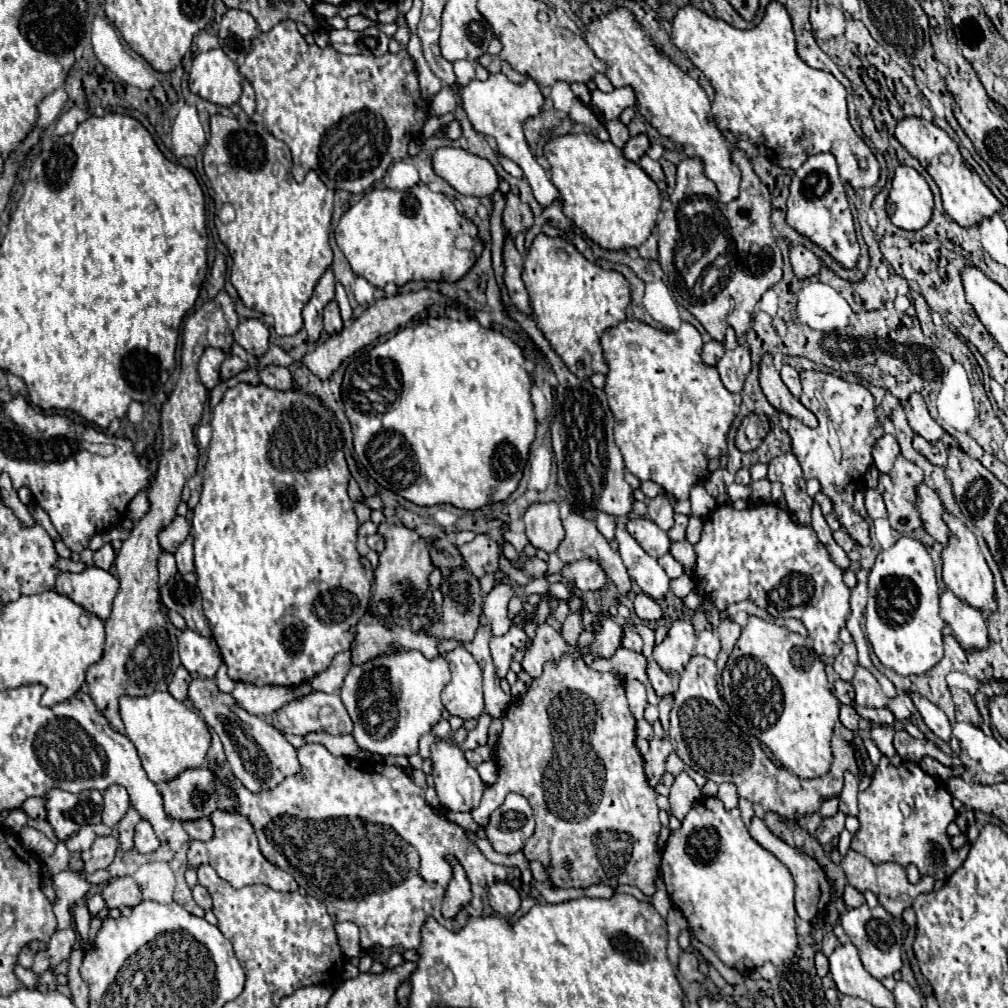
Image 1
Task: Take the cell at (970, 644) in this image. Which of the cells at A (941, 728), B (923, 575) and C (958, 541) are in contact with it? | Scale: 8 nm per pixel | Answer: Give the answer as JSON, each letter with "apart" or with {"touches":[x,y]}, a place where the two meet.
{"A":"apart","B":{"touches":[938,610]},"C":{"touches":[965,602]}}

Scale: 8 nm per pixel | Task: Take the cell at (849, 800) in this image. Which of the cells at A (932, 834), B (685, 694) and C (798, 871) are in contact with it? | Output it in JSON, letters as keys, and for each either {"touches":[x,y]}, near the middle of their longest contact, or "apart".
{"A":{"touches":[857,804]},"B":{"touches":[843,779]},"C":"apart"}

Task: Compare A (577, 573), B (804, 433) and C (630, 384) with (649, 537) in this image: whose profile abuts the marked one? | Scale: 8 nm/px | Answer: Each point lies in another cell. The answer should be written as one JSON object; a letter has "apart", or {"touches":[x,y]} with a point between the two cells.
{"A":"apart","B":"apart","C":{"touches":[656,523]}}

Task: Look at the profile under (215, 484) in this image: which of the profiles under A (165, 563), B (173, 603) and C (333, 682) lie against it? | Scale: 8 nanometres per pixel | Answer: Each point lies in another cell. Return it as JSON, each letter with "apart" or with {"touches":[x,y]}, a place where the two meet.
{"A":"apart","B":{"touches":[202,604]},"C":{"touches":[328,665]}}

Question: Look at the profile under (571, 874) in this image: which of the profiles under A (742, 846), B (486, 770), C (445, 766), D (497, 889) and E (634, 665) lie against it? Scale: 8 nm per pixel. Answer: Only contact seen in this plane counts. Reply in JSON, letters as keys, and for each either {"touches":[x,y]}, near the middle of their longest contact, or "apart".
{"A":{"touches":[660,864]},"B":{"touches":[496,773]},"C":{"touches":[479,800]},"D":"apart","E":{"touches":[607,671]}}

